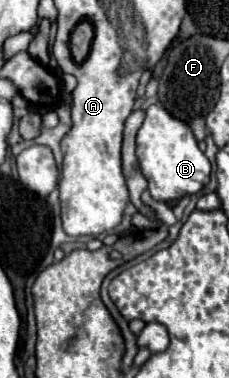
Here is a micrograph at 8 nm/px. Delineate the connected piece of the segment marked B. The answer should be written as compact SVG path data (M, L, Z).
M154 104L146 110L144 124L136 136L136 156L154 200L180 200L182 196L200 192L210 180L210 162L198 148L190 126L184 120L174 118L160 104Z

